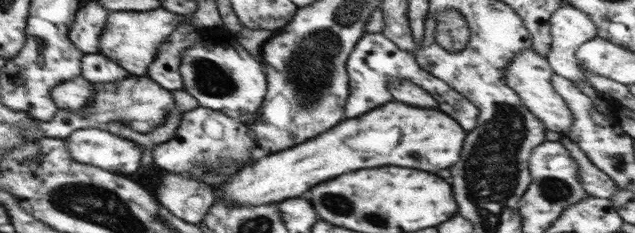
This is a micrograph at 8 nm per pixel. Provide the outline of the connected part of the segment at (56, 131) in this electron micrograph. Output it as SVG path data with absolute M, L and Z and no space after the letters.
M130 75L126 80L120 80L116 84L93 84L94 86L94 102L92 108L86 107L76 111L66 109L58 109L56 116L48 122L34 119L34 123L38 123L38 128L44 136L54 139L63 139L70 136L76 130L83 128L100 128L102 124L108 124L112 120L120 120L122 124L128 124L130 128L136 128L136 132L150 132L156 126L164 124L168 112L174 108L174 98L172 92L159 86L154 80L148 76Z

